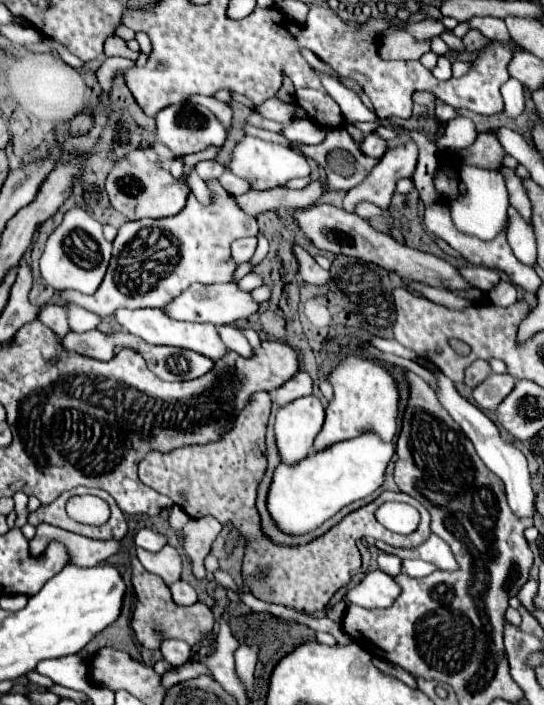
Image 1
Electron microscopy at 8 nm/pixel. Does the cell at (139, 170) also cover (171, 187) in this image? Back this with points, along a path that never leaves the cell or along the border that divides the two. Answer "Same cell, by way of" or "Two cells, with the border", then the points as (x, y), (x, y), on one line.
Same cell, by way of (155, 187)

